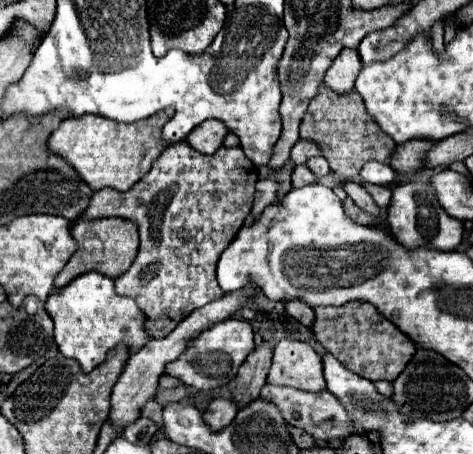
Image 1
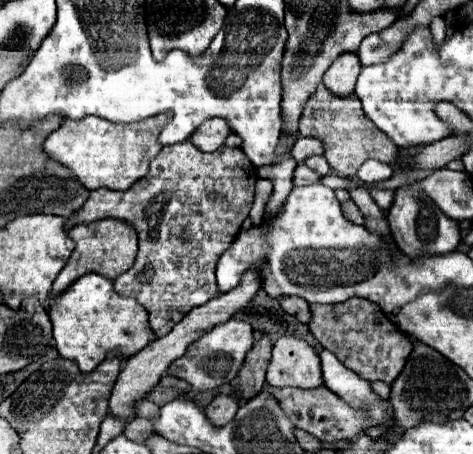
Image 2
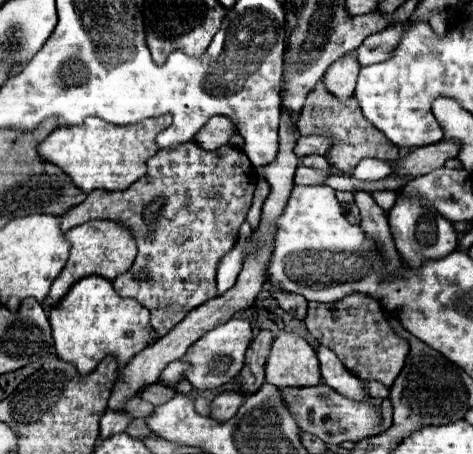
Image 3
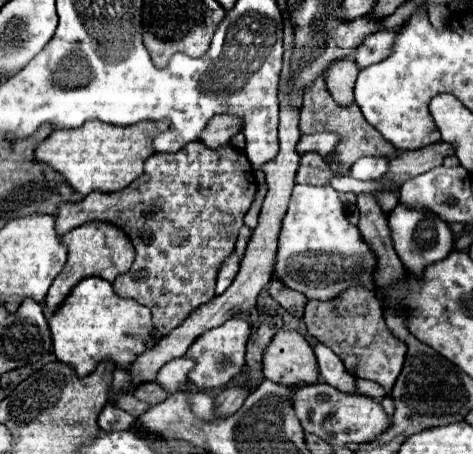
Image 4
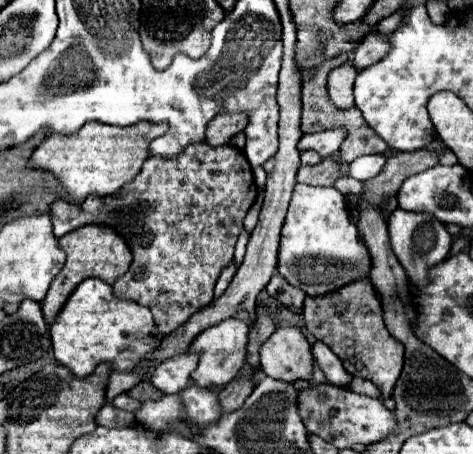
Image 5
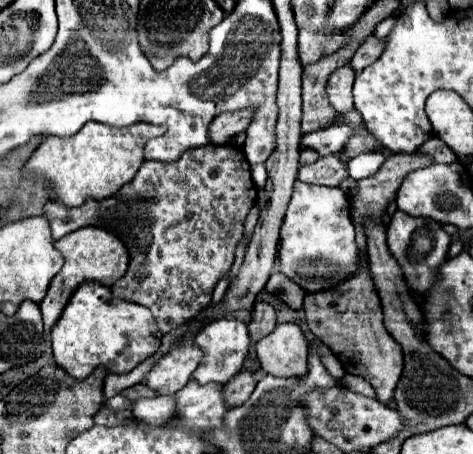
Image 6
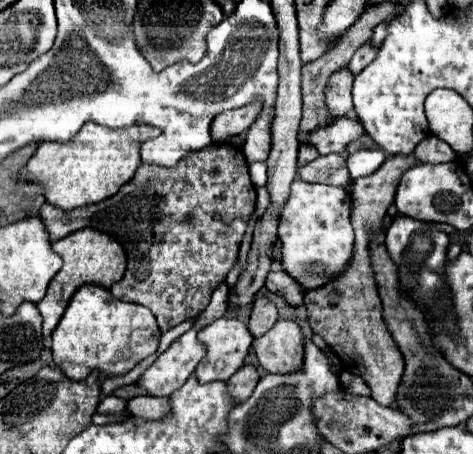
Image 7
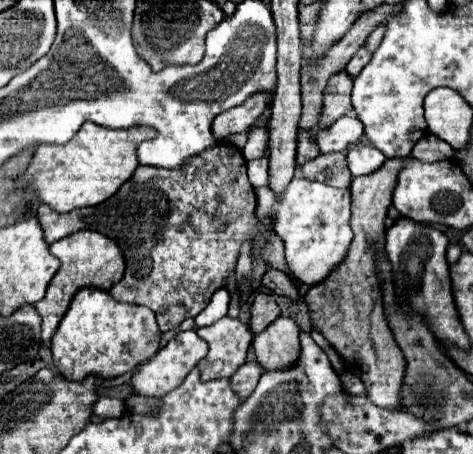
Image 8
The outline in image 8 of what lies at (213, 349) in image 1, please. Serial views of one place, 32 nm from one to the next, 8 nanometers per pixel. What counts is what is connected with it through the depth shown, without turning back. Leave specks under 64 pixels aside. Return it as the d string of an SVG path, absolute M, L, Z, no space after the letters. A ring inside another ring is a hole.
M224 316L218 322L200 328L198 336L208 344L208 354L198 362L200 380L230 378L244 362L252 332L238 318Z

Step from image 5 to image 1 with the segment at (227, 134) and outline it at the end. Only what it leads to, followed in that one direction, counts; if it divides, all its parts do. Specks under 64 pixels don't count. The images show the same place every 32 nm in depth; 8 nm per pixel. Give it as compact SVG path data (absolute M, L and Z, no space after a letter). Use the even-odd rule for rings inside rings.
M206 120L200 126L196 126L184 140L188 146L192 144L192 148L200 154L214 154L222 146L226 134L228 128L224 128L220 120Z

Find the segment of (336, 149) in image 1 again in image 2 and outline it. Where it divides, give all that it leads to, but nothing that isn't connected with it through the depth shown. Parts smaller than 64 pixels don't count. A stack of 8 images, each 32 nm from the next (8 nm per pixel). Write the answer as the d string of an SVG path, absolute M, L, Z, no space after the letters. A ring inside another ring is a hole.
M324 84L318 86L316 94L308 100L304 108L304 114L300 118L300 136L312 136L322 140L324 156L330 168L336 172L336 176L348 180L354 180L362 162L370 158L390 164L398 156L398 146L392 144L392 140L388 140L388 136L384 136L384 132L380 132L376 124L372 124L372 120L368 120L368 116L362 110L362 102L358 104L358 110L354 110L352 118L352 94L346 98L334 96Z

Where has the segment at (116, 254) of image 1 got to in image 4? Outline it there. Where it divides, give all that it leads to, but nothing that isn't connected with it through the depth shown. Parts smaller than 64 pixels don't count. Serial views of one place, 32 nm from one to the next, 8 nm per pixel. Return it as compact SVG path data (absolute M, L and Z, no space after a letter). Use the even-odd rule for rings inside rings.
M88 222L88 224L82 224L70 232L66 232L62 236L64 244L68 246L68 262L66 262L66 268L56 276L56 280L52 282L50 290L48 290L48 296L46 296L46 302L44 302L44 310L46 310L46 316L50 316L56 306L66 298L66 294L86 276L100 276L108 282L114 282L116 276L124 274L130 270L132 262L134 262L134 246L130 242L130 238L114 224L108 224L108 222Z

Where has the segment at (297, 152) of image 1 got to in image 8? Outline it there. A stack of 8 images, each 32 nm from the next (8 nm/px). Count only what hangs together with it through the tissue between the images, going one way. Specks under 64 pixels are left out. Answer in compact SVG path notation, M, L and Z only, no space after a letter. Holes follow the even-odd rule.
M352 114L352 116L344 116L340 120L336 120L330 128L320 129L313 138L318 150L322 154L328 154L328 152L346 150L350 144L358 142L362 138L362 134L364 134L364 126Z

